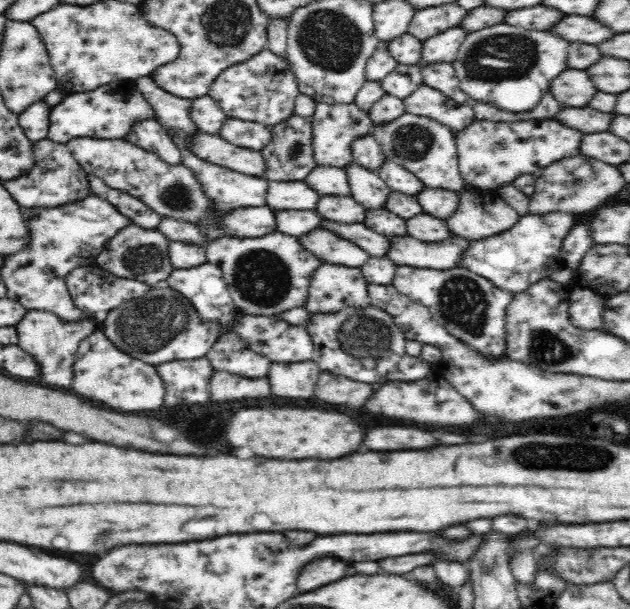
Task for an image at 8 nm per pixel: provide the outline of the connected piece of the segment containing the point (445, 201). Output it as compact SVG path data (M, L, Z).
M424 187L415 195L422 210L436 218L450 218L458 208L458 191Z

